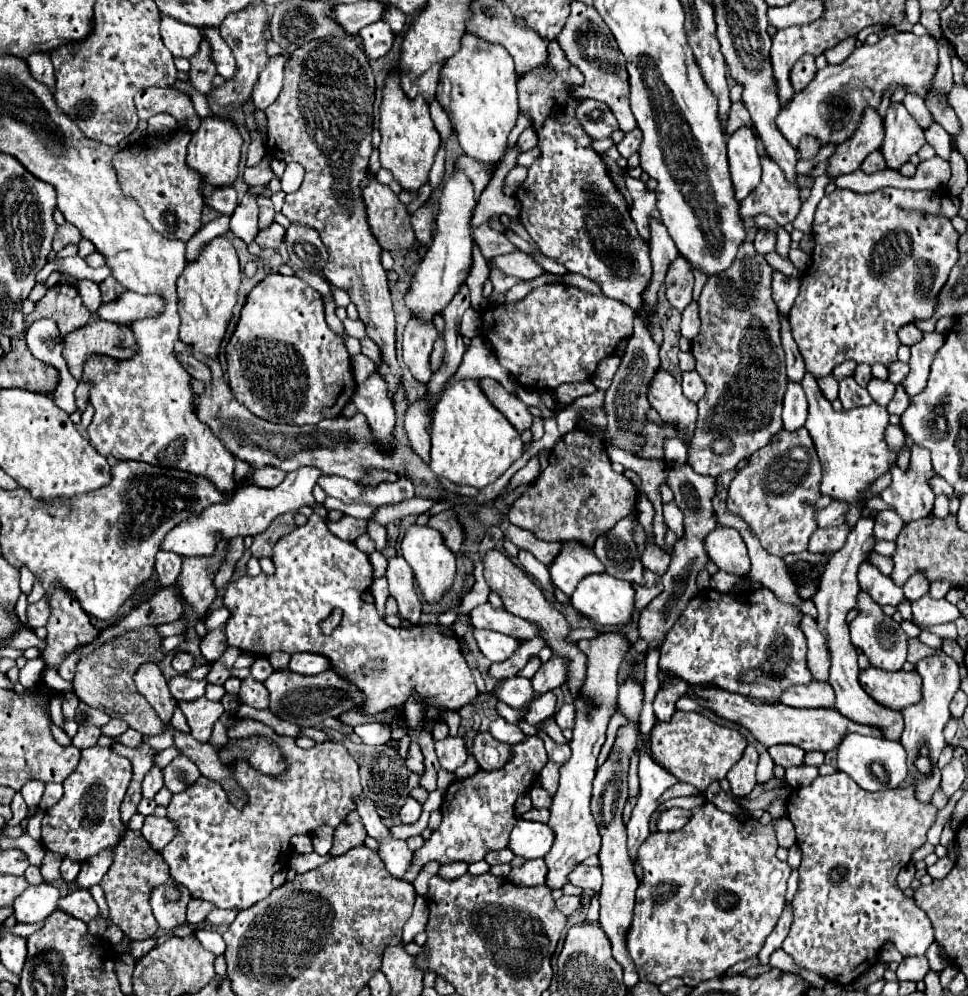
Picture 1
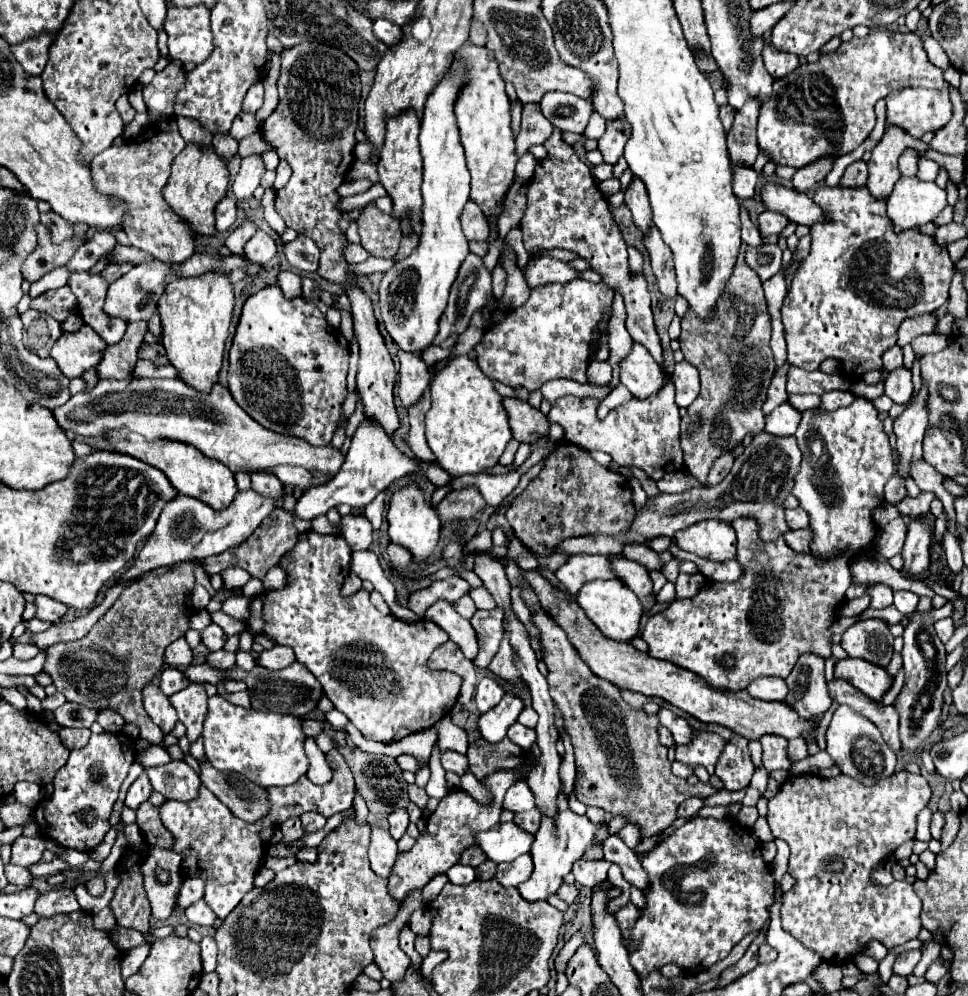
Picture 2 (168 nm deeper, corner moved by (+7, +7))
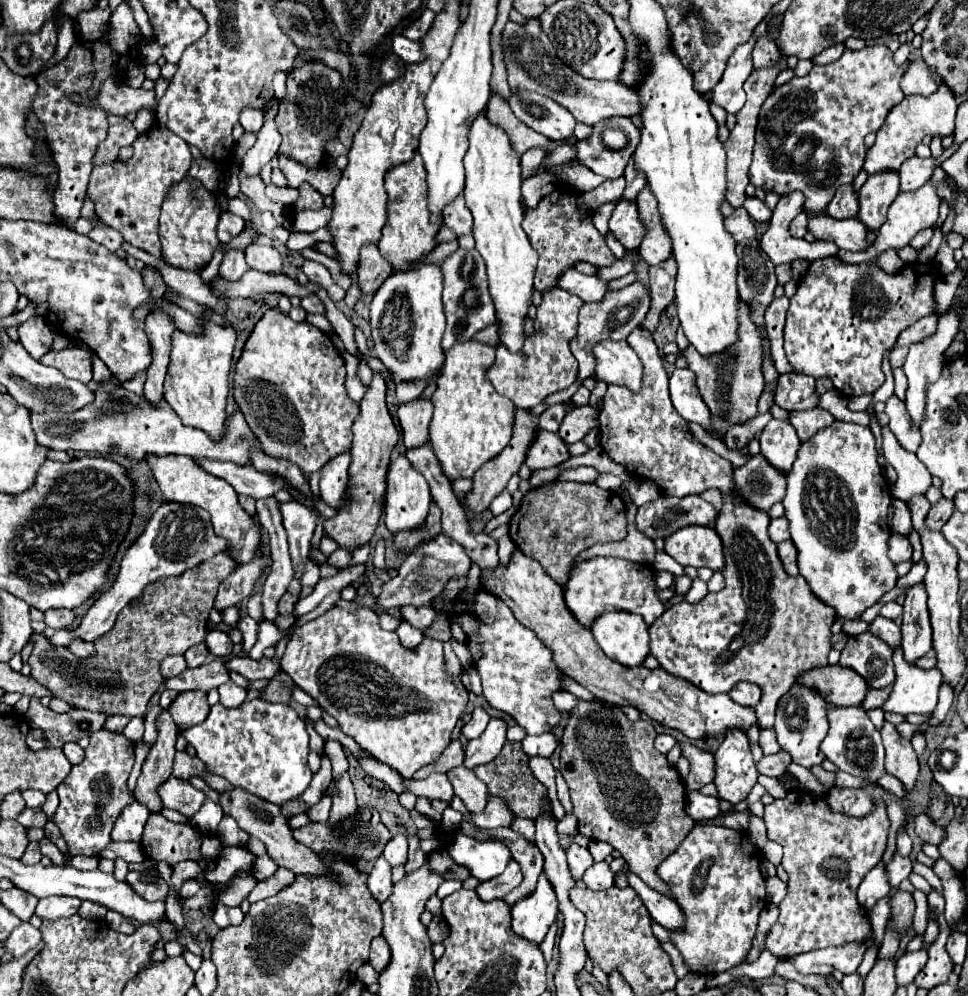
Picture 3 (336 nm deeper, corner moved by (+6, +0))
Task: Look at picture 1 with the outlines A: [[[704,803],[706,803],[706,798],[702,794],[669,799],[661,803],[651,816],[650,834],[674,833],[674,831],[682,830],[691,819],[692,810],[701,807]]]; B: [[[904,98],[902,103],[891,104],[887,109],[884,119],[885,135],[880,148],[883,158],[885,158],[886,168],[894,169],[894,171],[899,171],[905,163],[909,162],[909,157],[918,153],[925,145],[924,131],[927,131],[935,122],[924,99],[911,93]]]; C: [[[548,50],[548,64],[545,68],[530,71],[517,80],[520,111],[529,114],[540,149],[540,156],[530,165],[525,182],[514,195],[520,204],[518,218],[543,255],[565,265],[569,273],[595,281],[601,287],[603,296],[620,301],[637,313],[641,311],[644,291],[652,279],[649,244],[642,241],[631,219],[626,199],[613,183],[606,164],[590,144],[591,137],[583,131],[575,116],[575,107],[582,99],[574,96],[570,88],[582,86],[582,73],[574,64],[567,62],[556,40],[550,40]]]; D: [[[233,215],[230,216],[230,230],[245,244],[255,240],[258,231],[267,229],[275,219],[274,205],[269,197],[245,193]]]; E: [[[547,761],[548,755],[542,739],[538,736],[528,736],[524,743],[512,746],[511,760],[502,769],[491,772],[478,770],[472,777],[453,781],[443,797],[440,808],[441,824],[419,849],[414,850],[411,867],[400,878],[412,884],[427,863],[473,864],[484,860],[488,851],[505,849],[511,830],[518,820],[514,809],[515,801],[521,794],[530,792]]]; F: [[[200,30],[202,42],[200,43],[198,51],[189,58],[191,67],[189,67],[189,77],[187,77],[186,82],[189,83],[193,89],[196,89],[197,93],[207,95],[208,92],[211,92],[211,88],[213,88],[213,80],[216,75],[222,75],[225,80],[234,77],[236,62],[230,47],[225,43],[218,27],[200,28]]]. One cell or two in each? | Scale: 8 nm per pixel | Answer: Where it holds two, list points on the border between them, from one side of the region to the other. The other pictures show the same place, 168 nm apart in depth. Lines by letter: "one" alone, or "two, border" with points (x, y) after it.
A: two, border (691, 810), (676, 806), (668, 808), (659, 816), (656, 822), (658, 831)
B: two, border (901, 104), (913, 117), (924, 130)
C: one
D: two, border (256, 196), (258, 213), (258, 230)
E: one
F: two, border (202, 40), (210, 47), (209, 58), (218, 74)

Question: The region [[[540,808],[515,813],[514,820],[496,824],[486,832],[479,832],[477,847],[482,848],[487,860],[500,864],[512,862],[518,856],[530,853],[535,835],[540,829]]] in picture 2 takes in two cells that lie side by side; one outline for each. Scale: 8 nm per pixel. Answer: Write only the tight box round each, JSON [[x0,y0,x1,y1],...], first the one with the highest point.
[[513,807,541,835],[477,822,535,864]]

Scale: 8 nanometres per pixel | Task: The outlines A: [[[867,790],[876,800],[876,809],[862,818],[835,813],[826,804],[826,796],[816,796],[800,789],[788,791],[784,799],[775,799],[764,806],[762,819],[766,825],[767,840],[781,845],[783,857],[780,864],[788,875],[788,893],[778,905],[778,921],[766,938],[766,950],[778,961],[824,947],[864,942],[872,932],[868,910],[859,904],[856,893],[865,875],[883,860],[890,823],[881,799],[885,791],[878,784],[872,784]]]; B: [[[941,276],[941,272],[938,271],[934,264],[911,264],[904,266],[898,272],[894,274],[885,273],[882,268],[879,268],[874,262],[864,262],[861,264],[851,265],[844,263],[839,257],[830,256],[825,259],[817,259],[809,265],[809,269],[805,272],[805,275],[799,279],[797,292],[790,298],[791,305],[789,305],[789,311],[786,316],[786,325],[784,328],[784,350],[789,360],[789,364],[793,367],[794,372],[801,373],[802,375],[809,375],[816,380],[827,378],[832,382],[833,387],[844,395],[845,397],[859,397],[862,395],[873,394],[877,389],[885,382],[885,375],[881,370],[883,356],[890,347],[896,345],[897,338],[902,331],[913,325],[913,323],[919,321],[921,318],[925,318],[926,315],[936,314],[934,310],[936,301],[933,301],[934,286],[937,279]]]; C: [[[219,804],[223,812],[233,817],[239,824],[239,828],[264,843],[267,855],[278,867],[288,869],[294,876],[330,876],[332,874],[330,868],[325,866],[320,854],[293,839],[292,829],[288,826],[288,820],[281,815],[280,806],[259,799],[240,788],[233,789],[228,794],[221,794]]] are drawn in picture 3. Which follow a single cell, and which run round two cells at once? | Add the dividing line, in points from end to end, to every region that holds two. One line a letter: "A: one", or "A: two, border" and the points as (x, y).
A: one
B: one
C: one

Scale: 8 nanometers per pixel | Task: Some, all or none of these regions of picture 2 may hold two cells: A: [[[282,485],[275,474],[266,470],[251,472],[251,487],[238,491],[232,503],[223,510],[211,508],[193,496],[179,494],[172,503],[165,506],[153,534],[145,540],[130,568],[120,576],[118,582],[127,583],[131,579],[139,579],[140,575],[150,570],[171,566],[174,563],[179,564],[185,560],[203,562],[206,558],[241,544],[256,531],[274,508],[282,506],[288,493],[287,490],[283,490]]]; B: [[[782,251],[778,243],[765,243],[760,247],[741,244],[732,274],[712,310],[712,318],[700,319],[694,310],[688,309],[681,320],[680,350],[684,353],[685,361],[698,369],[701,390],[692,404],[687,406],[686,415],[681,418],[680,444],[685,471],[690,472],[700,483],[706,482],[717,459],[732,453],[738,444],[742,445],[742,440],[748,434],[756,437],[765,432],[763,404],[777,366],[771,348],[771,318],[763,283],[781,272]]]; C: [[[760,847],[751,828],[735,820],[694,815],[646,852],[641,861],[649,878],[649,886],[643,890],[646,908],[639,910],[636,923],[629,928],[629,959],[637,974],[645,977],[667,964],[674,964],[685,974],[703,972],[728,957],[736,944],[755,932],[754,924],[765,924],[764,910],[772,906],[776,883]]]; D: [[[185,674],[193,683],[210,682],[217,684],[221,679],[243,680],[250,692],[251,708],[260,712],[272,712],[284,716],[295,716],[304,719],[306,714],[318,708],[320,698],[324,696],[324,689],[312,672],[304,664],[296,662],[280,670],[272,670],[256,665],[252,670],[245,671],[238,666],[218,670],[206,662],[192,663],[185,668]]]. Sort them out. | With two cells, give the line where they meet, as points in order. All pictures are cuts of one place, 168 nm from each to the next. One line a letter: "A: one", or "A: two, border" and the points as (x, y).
A: two, border (250, 487), (261, 494), (271, 496), (275, 496), (282, 488)
B: two, border (748, 246), (744, 258), (763, 282)
C: one
D: one

